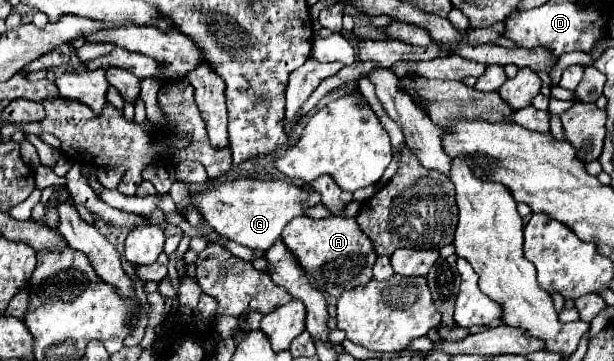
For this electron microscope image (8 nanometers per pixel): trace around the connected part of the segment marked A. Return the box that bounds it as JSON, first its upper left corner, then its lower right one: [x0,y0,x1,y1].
[282,216,378,298]

